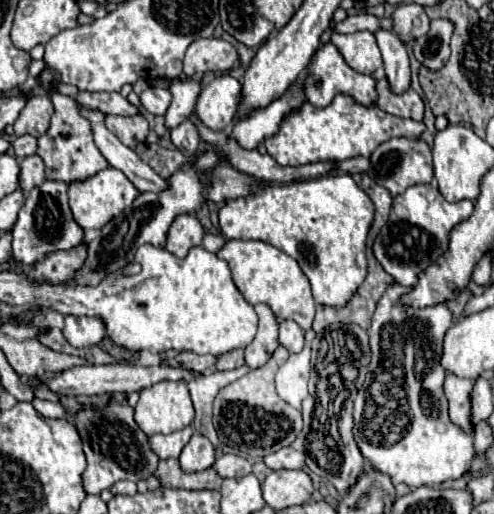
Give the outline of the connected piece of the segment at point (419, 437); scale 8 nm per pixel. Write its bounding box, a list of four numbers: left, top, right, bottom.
[355,285,475,487]

